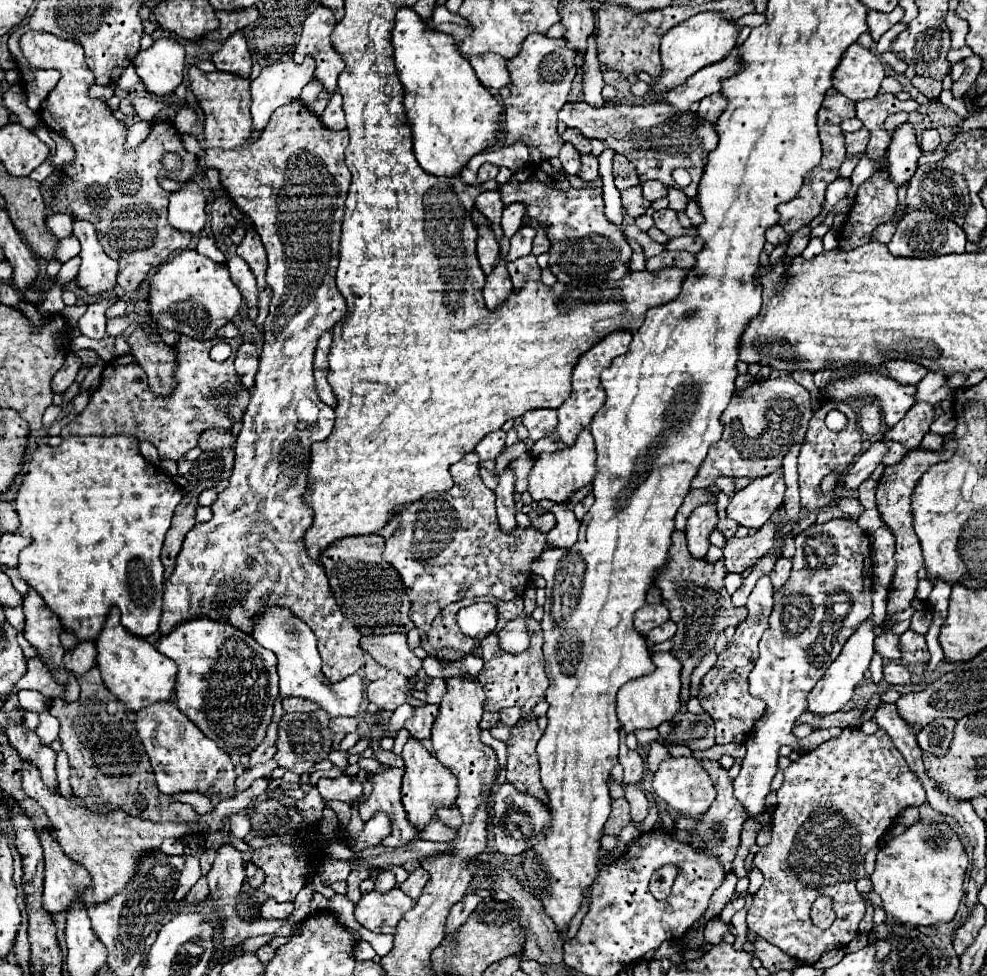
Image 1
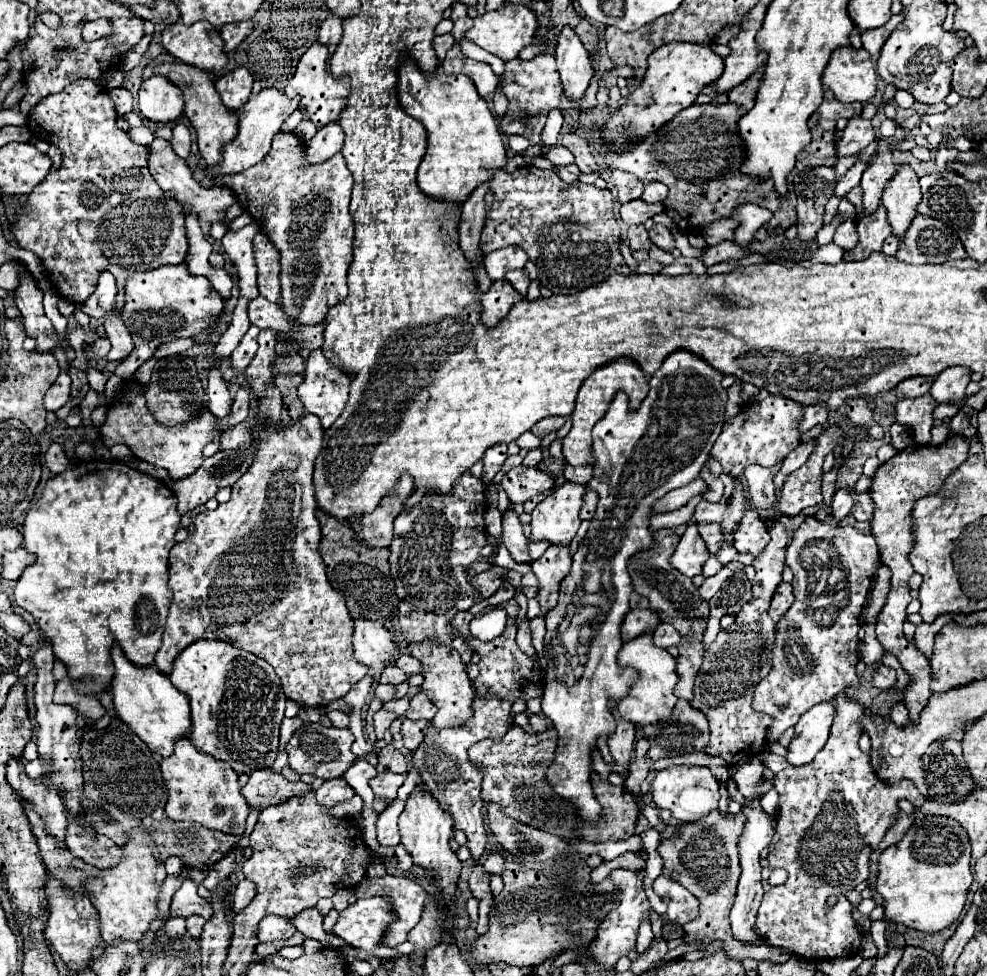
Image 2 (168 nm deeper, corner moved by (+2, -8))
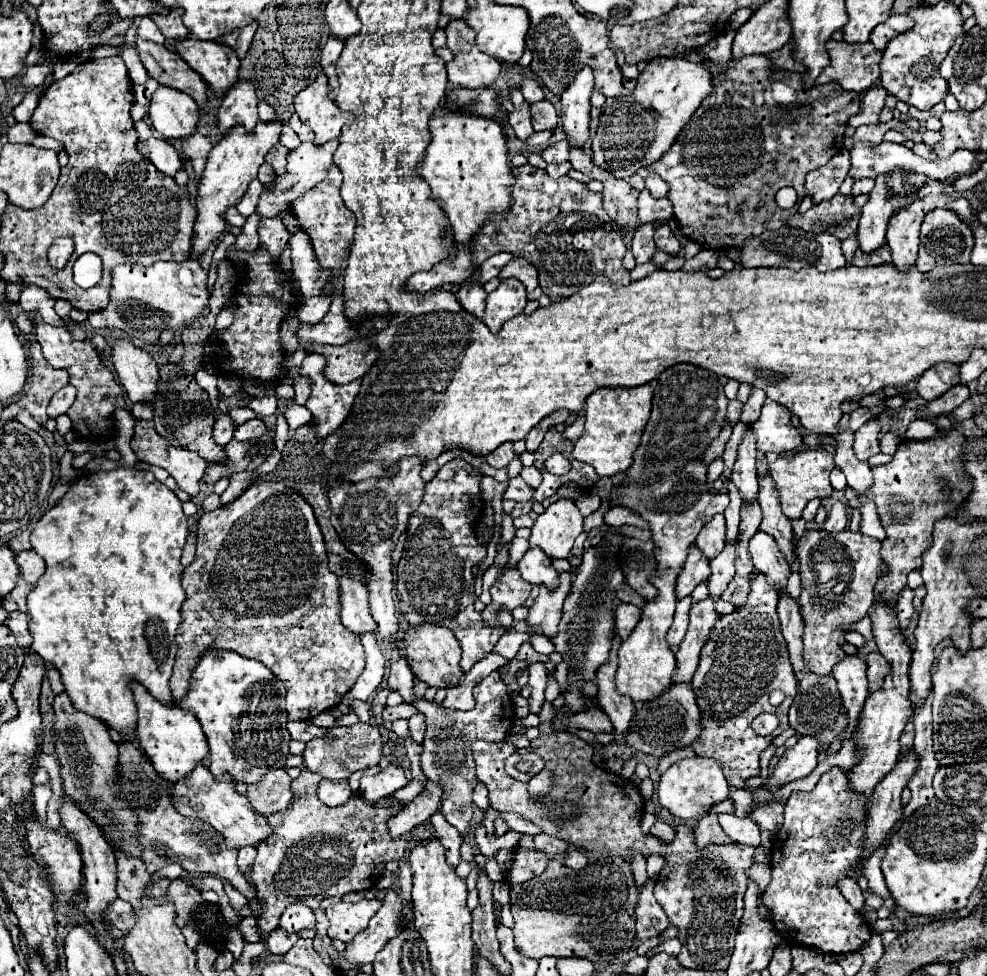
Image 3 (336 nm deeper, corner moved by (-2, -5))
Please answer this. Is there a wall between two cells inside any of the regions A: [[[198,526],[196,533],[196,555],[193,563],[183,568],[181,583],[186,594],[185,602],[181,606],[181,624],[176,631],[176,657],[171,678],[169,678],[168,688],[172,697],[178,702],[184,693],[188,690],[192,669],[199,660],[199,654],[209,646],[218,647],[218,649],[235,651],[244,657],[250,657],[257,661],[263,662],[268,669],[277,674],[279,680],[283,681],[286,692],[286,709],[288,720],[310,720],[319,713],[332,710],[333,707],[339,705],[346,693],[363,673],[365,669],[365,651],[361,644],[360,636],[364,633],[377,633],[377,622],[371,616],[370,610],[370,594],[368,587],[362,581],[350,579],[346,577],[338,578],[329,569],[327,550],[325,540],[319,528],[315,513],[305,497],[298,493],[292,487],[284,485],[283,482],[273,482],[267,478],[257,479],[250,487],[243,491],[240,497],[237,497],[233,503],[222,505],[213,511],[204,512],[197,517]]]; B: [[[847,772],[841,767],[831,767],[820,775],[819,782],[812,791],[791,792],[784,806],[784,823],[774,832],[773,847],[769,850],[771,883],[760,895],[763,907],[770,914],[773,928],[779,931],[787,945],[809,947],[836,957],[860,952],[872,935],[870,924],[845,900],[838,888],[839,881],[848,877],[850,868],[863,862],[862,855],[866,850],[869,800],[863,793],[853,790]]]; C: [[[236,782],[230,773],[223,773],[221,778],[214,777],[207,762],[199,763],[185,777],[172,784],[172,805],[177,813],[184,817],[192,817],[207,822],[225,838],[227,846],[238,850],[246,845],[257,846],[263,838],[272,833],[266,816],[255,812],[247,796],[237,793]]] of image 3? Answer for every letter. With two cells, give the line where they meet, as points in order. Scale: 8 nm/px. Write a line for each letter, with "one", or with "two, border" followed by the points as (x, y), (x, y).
A: two, border (339, 578), (340, 620), (347, 628), (359, 636)
B: one
C: one

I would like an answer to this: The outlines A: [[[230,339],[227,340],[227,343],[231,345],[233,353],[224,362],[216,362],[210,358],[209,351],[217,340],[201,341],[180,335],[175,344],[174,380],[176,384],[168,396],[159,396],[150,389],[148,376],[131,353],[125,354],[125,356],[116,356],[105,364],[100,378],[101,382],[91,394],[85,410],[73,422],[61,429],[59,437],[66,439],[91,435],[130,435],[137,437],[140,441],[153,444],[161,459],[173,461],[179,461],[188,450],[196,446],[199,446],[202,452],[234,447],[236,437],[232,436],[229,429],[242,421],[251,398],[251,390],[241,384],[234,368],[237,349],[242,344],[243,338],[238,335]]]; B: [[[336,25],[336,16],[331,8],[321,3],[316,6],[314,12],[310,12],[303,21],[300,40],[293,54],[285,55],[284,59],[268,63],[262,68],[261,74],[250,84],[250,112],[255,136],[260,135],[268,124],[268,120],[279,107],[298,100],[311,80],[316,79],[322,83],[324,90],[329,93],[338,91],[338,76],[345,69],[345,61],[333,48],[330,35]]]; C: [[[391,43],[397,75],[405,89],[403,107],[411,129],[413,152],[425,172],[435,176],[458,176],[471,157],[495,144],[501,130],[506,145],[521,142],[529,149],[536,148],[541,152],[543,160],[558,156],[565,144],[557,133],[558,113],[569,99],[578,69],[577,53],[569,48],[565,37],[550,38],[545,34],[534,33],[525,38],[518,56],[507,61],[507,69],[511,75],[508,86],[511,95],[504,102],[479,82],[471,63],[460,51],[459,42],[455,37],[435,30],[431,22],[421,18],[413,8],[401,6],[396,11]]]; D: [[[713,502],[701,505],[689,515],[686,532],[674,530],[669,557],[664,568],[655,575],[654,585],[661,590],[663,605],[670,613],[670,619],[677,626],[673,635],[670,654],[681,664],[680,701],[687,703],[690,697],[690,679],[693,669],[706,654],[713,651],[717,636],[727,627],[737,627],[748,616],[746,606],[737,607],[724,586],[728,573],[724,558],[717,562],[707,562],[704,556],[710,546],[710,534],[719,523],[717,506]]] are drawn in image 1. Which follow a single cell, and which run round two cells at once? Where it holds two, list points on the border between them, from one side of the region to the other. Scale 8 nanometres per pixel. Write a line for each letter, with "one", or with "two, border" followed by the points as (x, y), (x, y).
A: two, border (228, 430), (218, 427), (207, 428), (199, 436), (197, 445)
B: two, border (293, 54), (297, 62), (307, 54), (313, 58), (314, 78)
C: two, border (501, 102), (501, 116), (502, 129)
D: two, border (686, 532), (688, 551), (695, 557), (703, 558)

